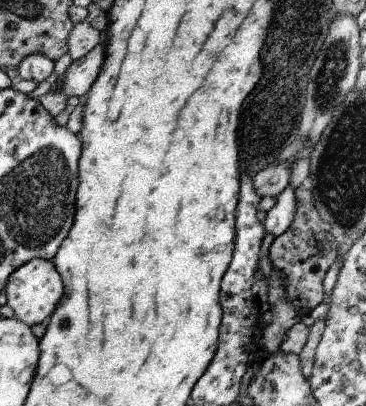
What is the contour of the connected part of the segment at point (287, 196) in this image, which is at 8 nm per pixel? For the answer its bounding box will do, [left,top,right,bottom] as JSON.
[263,182,297,238]

